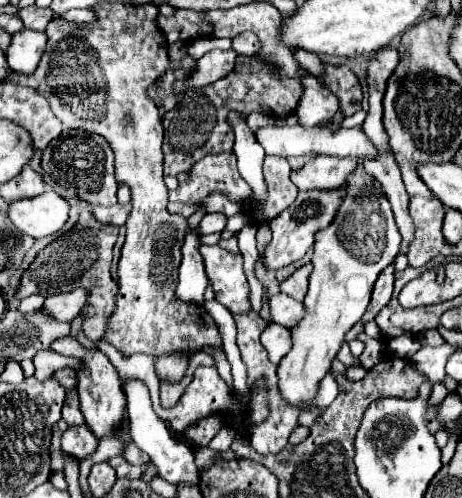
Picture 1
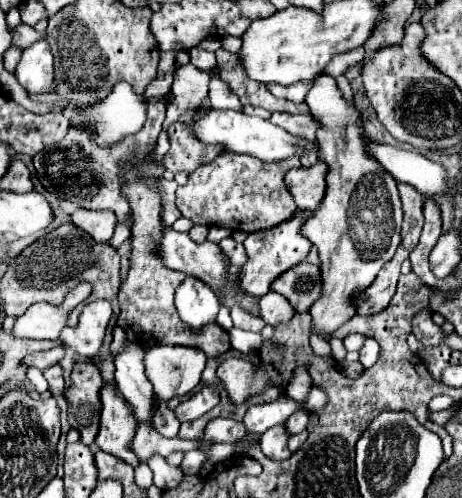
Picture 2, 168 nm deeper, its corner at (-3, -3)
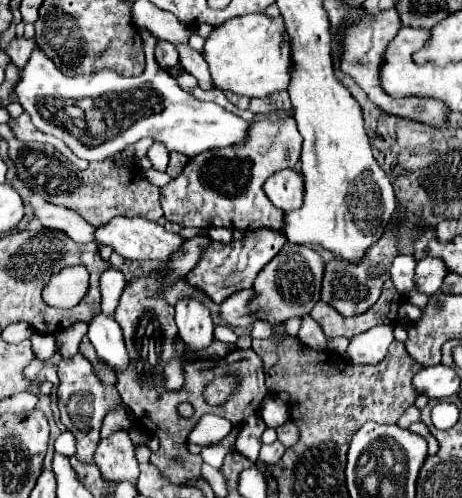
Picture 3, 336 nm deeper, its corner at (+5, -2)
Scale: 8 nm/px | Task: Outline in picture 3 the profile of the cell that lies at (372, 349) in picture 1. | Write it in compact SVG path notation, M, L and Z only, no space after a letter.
M376 325L370 331L352 337L346 349L346 359L358 365L380 363L388 351L388 345L394 341L392 331L392 325Z

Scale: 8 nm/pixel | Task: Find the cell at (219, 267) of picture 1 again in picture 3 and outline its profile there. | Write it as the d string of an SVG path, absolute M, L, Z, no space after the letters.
M114 217L106 225L102 225L94 231L94 241L98 243L98 247L104 247L104 245L112 247L118 255L122 255L126 259L164 261L164 259L168 259L168 255L172 255L172 251L176 251L176 247L180 247L180 243L184 239L176 233L166 231L162 225L140 219L140 217Z

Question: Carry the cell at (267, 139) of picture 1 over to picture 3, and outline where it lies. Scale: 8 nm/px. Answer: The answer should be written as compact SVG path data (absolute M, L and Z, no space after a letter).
M34 49L28 65L24 67L22 79L16 85L16 95L18 95L18 101L24 107L24 111L30 115L32 123L42 133L50 133L50 135L62 139L76 157L88 159L88 161L110 159L110 157L122 153L128 145L140 141L142 137L150 137L152 141L162 143L170 153L176 151L186 157L194 157L208 149L230 147L232 143L242 143L246 139L246 131L248 131L244 119L236 117L234 113L222 109L216 103L198 101L190 93L182 91L176 85L176 79L156 63L154 53L146 55L146 69L138 77L122 77L108 69L100 69L90 75L68 77L40 49Z

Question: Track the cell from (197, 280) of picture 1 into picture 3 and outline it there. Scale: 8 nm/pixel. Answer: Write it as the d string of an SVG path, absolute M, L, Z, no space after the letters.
M182 299L176 305L178 337L186 345L188 355L198 355L214 341L214 325L210 311L196 299Z

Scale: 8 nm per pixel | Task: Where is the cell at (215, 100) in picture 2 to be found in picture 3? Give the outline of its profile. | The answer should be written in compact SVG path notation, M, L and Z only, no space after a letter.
M180 43L176 47L180 53L180 65L198 79L202 89L208 91L208 65L204 63L202 55L198 51L192 51L192 47L188 43Z

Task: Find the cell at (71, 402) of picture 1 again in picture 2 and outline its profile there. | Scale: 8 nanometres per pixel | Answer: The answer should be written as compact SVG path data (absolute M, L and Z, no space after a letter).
M80 362L74 366L72 384L64 398L68 400L68 422L80 432L84 444L92 444L100 424L100 400L98 390L102 388L102 376L96 364Z

